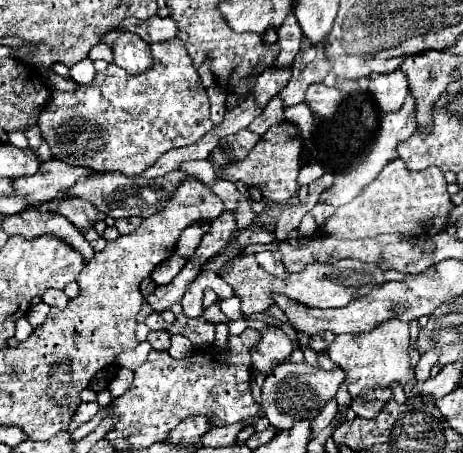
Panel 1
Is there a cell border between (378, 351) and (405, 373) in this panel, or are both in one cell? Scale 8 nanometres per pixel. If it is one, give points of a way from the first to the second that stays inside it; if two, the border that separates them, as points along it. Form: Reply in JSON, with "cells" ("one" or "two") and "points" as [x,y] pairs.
{"cells":"one","points":[[385,369]]}

